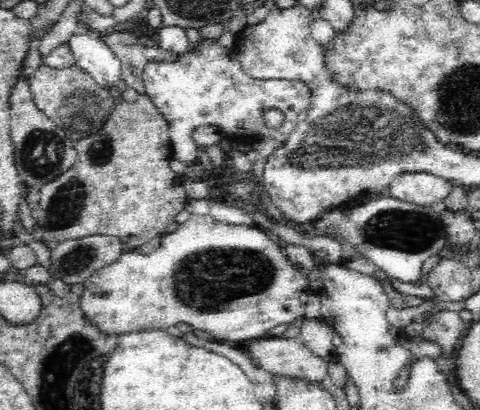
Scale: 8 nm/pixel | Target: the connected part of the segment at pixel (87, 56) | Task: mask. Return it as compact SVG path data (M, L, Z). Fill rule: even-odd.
M77 30L65 44L74 57L75 65L94 76L102 86L114 85L120 78L121 62L96 35Z

